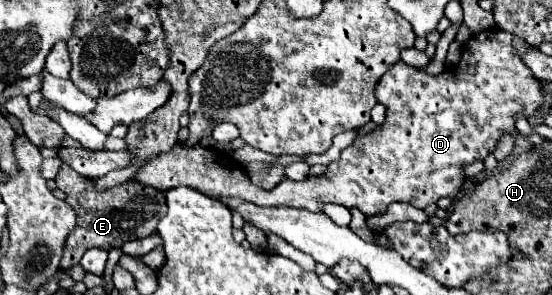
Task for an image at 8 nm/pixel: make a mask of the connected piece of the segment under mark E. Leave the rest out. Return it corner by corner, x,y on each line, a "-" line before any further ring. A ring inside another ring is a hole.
62,163
60,171
58,171
56,187
66,193
66,203
76,211
76,227
64,243
64,253
62,253
62,261
60,261
62,269
70,269
70,267
78,265
82,255
86,253
86,249
98,247
98,249
110,251
114,247
122,247
128,241
144,239
144,237
156,233
158,221
168,211
164,191
152,189
152,187
136,183
136,181
126,181
114,189
98,191
90,179
82,177
66,163

